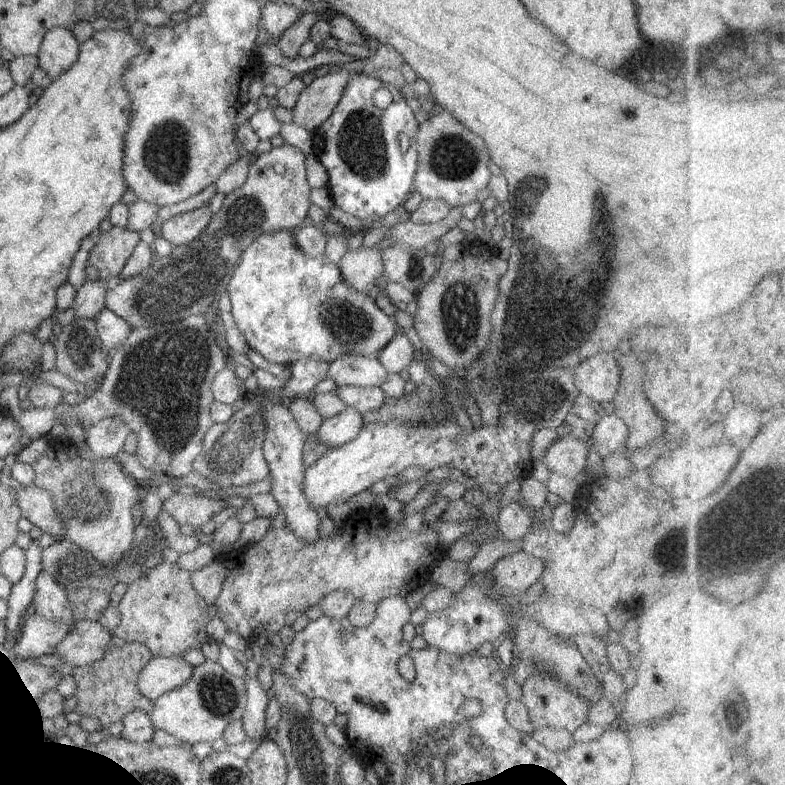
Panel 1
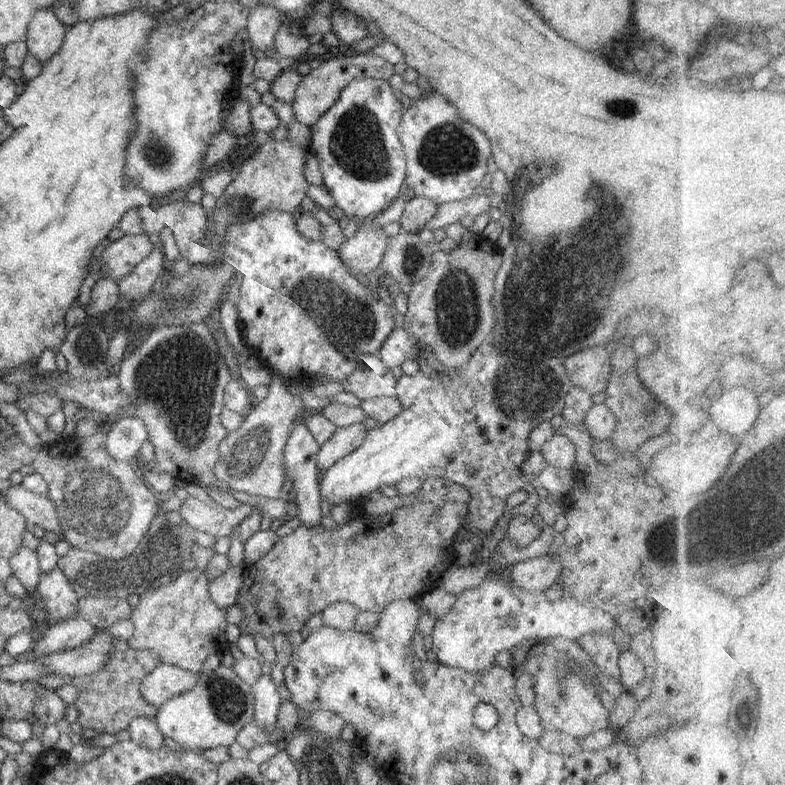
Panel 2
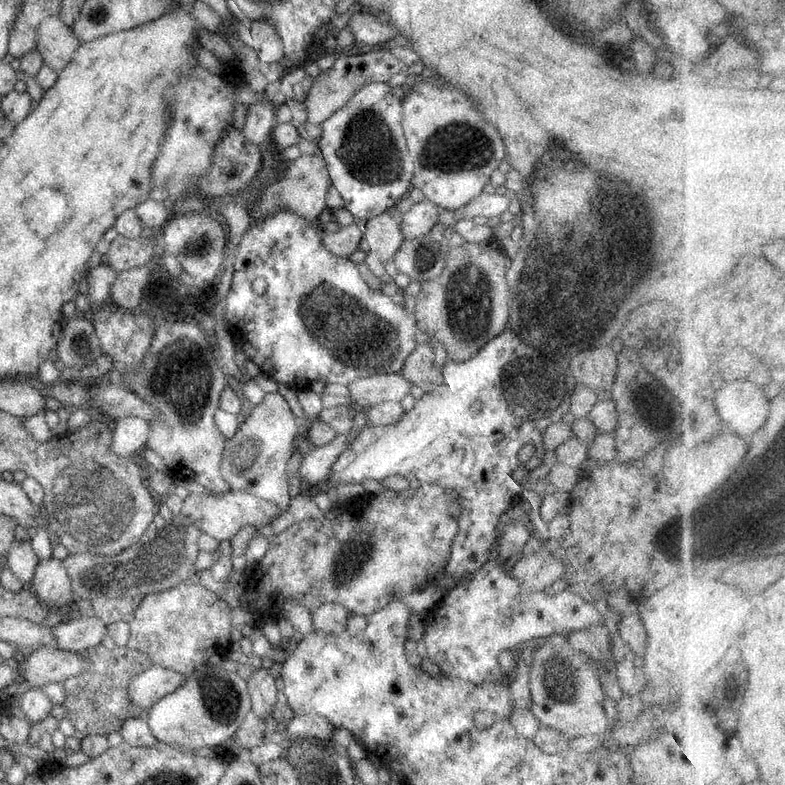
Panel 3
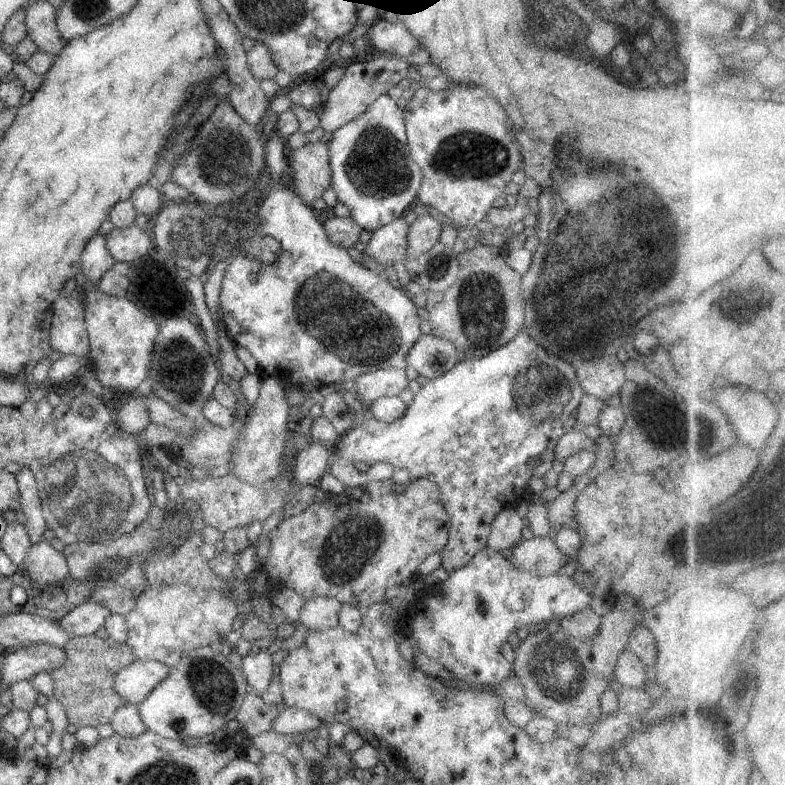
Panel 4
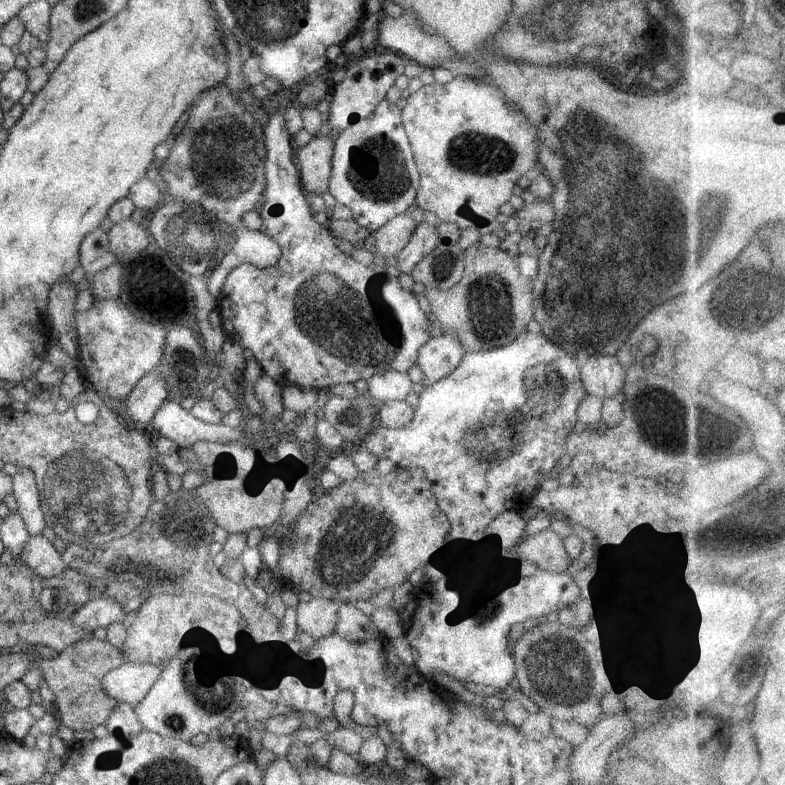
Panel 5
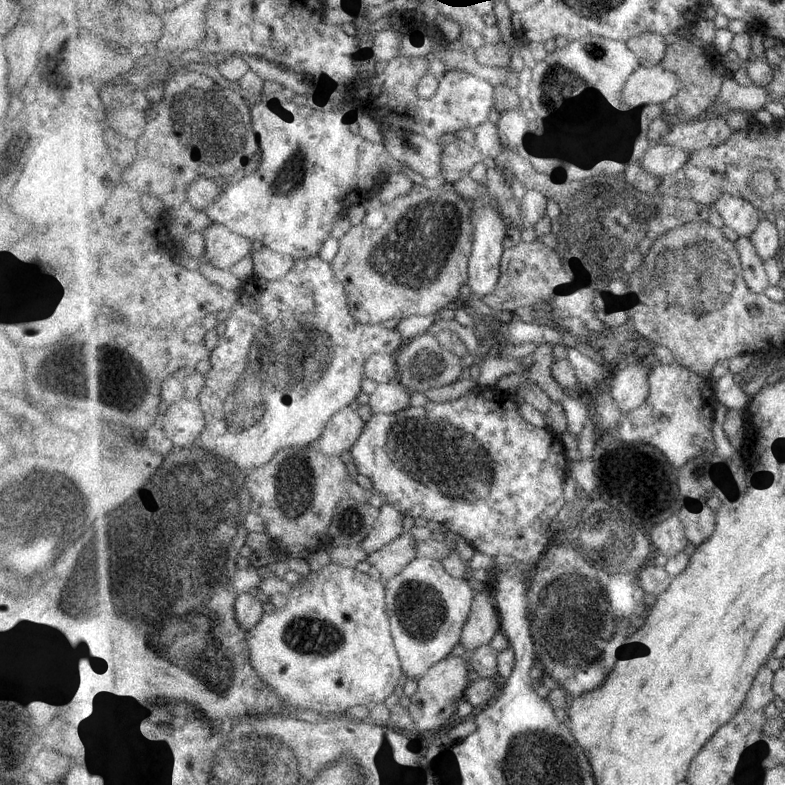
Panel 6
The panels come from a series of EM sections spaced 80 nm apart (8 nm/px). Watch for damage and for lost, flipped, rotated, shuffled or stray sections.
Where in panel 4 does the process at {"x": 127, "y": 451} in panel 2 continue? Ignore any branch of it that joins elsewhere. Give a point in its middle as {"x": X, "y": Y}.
{"x": 134, "y": 417}

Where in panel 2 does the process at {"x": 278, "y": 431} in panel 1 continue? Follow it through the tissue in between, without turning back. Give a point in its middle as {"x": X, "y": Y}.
{"x": 300, "y": 462}

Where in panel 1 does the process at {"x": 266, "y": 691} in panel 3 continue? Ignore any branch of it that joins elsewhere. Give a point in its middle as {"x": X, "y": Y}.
{"x": 254, "y": 721}

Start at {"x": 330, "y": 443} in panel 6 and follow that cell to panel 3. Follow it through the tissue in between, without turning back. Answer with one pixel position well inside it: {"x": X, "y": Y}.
{"x": 424, "y": 365}

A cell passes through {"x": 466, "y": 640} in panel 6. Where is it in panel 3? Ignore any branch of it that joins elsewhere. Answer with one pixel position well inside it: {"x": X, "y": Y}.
{"x": 302, "y": 190}

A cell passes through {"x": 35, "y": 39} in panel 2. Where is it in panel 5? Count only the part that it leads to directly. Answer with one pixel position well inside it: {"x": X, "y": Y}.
{"x": 36, "y": 17}

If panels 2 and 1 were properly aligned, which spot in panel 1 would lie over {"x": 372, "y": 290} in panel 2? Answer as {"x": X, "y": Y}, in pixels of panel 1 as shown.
{"x": 382, "y": 298}

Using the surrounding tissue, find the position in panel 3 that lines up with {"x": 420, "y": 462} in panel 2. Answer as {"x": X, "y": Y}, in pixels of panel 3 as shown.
{"x": 415, "y": 463}

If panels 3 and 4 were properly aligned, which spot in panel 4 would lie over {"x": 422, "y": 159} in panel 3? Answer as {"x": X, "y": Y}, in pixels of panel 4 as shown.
{"x": 427, "y": 168}

